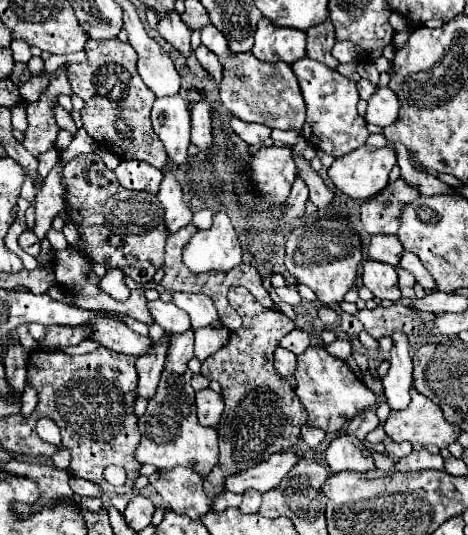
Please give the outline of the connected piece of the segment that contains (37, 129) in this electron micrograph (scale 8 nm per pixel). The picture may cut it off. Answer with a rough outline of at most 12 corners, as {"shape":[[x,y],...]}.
{"shape":[[59,66],[37,102],[27,104],[23,146],[33,156],[51,150],[59,126],[53,106],[73,94]]}

